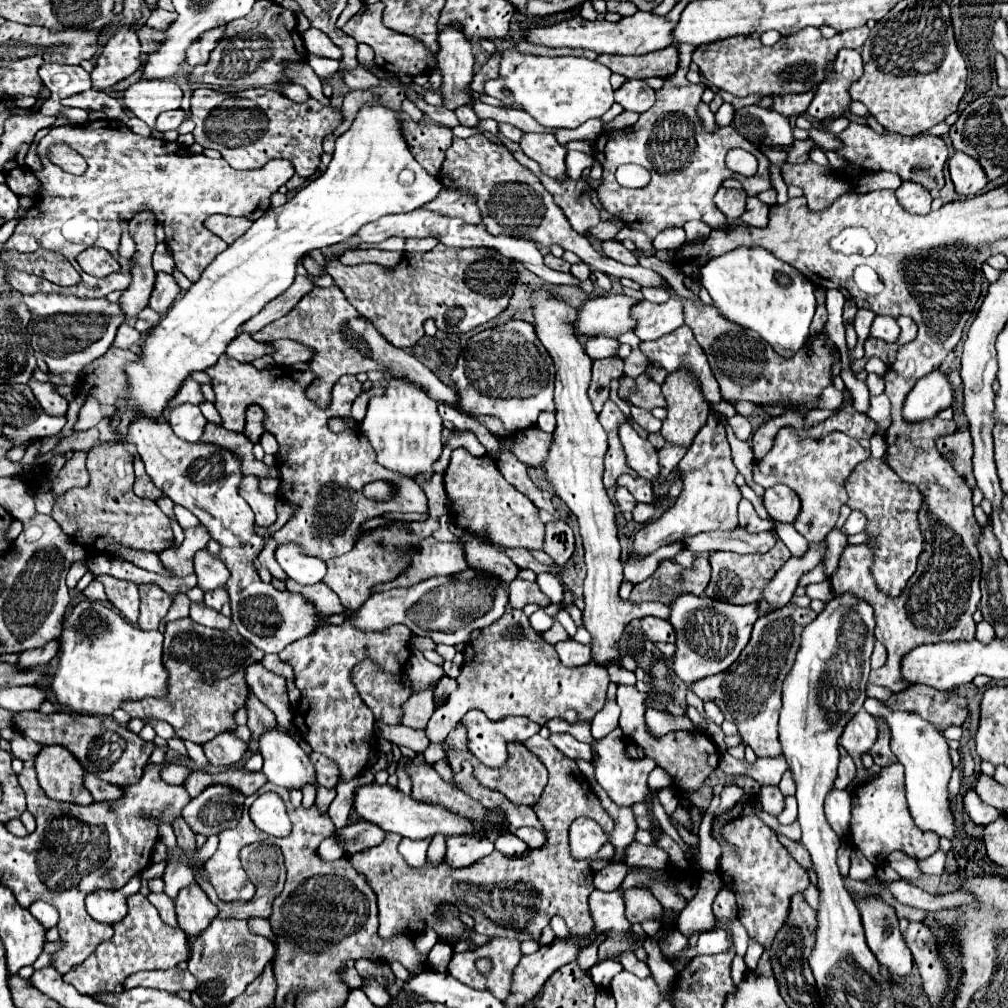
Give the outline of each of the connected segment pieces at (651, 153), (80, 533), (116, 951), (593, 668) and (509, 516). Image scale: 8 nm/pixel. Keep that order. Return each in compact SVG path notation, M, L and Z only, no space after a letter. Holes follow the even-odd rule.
M682 45L678 49L678 71L664 81L662 89L656 93L656 103L652 109L640 115L634 127L626 127L622 131L602 133L594 143L594 159L602 165L602 185L596 189L604 209L616 217L620 217L630 229L642 231L648 235L650 241L668 229L668 227L682 227L692 219L704 221L710 229L730 229L726 227L726 217L712 205L712 197L722 185L724 179L738 179L748 195L760 193L770 189L770 175L768 167L770 161L762 157L756 149L758 159L758 173L754 177L742 177L732 173L724 165L724 157L730 149L750 149L750 143L738 135L736 129L716 129L714 133L706 133L696 117L696 105L701 103L701 97L706 85L690 85L686 75L692 61L692 51L696 47ZM654 111L668 111L666 115L654 115ZM634 163L642 165L650 171L652 179L644 189L626 189L620 187L614 179L614 173L620 165Z
M98 443L88 451L86 461L90 473L90 485L86 489L68 489L64 495L54 497L52 519L72 539L86 539L86 547L92 555L108 553L110 545L122 545L136 551L162 553L174 545L170 521L160 507L150 499L134 495L134 469L132 455L122 443Z
M134 893L126 899L128 915L114 923L112 939L106 939L96 947L96 951L70 969L64 975L64 981L74 985L82 995L96 999L100 991L124 991L124 979L136 971L152 971L152 969L170 969L176 967L180 961L188 959L188 937L182 929L168 927L154 905L140 895Z
M508 611L496 623L482 629L480 637L476 637L464 649L464 665L466 667L462 667L460 675L456 677L458 689L450 695L450 699L446 701L444 707L434 711L434 715L428 721L426 735L428 735L430 743L440 743L442 739L446 739L446 735L460 721L460 717L464 717L472 709L482 711L484 715L488 715L488 719L494 719L494 721L500 721L500 719L510 717L510 715L528 717L528 719L536 721L538 725L544 725L546 721L554 719L554 717L564 719L568 723L592 721L592 717L604 705L606 687L610 683L608 671L604 667L594 665L594 663L588 663L588 665L582 665L582 667L576 667L576 669L564 667L560 663L556 651L554 651L554 645L550 645L540 633L536 633L532 629L524 611Z
M454 449L450 465L444 473L444 485L452 517L462 529L472 529L478 537L490 539L504 547L542 549L544 523L538 517L538 509L500 475L490 455L472 457L466 449Z

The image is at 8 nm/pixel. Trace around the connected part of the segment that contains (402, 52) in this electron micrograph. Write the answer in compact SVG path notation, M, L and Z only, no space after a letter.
M381 1L375 4L362 5L362 9L342 27L342 31L346 35L354 37L356 43L366 43L368 47L372 47L374 57L376 57L376 65L382 71L386 71L386 73L406 73L406 75L412 75L412 77L426 73L434 65L434 59L430 57L428 49L412 37L406 37L406 35L400 35L400 33L386 29L382 25L383 11L384 4Z

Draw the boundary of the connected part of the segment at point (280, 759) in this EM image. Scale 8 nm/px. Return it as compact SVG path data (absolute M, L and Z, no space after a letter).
M268 729L260 737L258 745L264 757L262 773L268 781L286 789L316 785L316 771L310 757L284 733L284 729Z

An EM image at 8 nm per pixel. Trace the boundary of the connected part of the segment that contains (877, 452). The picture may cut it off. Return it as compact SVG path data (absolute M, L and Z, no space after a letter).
M877 432L870 438L869 450L874 458L883 458L887 451L886 442Z

